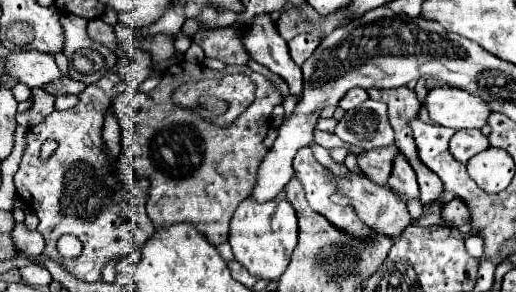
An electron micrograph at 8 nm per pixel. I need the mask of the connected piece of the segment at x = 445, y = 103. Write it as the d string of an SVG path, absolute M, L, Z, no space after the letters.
M434 87L424 97L430 119L452 129L482 129L490 115L488 103L464 89Z

